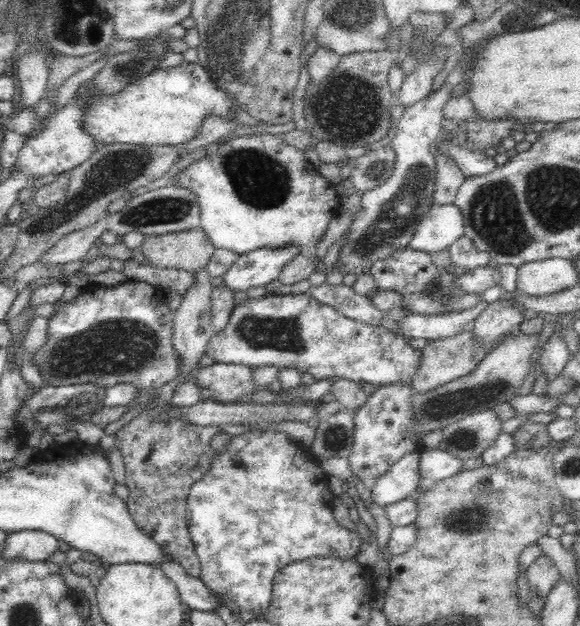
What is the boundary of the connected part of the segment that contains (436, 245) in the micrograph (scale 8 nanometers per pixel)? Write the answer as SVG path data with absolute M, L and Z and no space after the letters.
M452 204L433 205L422 217L409 246L426 253L446 250L464 233L460 208Z

